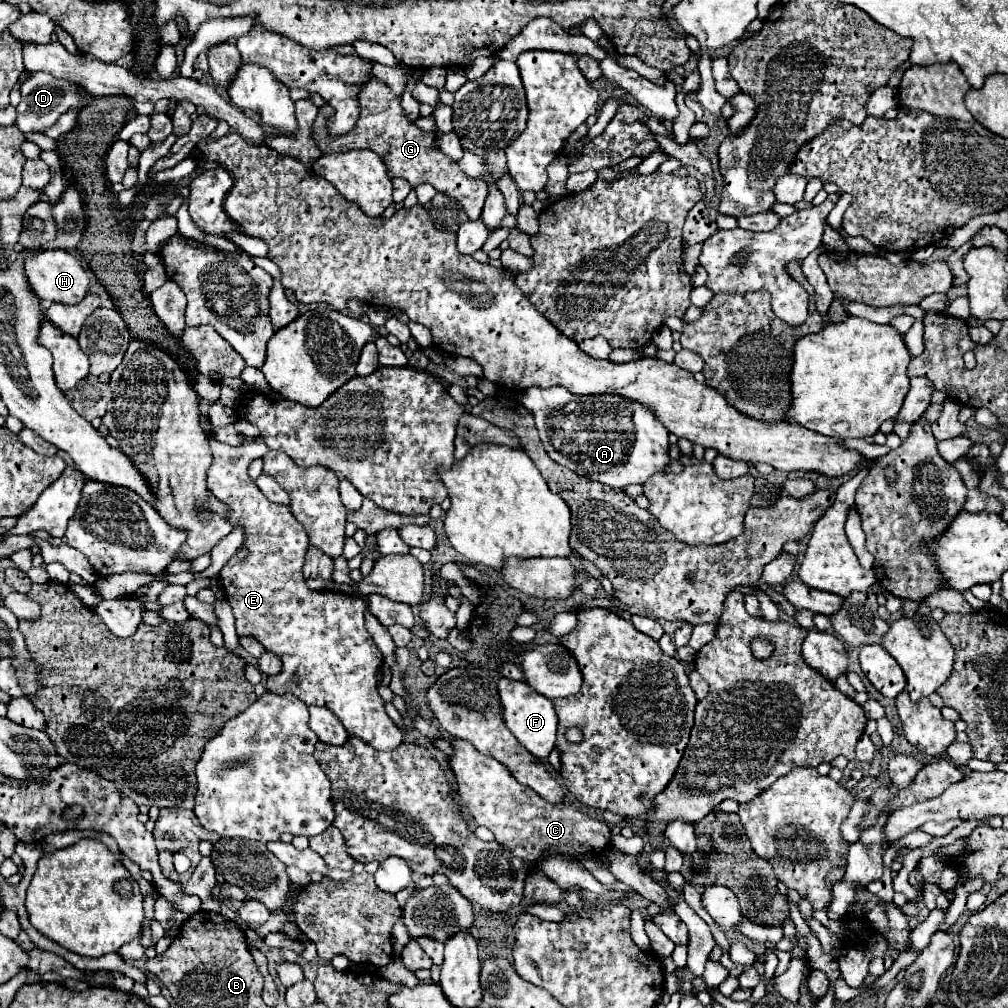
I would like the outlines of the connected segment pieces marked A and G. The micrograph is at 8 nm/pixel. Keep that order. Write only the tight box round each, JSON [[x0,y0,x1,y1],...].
[[520,385,668,489],[312,77,488,221]]

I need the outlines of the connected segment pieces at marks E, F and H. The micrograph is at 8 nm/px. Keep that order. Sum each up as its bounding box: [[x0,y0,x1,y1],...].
[[208,439,402,751],[498,677,558,759],[26,249,90,305]]

